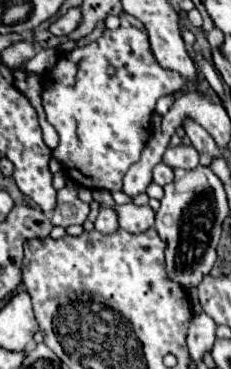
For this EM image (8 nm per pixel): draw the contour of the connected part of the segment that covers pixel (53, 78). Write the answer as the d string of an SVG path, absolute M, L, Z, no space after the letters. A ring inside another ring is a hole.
M137 27L105 29L95 43L83 47L83 61L75 77L63 77L63 71L73 71L69 63L75 65L77 61L79 49L67 53L43 81L43 109L47 121L59 133L59 147L53 155L63 165L63 171L81 187L121 191L123 175L139 161L151 135L151 115L157 99L181 89L185 81L179 73L157 65L147 33ZM75 87L83 101L79 111Z

